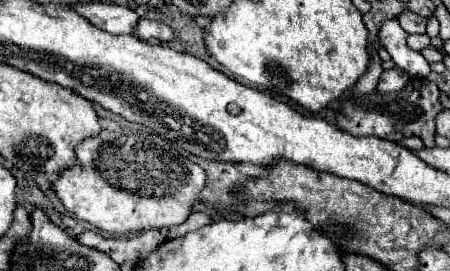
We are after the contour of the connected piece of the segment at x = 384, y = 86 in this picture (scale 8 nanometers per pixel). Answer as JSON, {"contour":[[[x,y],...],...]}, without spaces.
{"contour":[[[391,68],[391,70],[385,70],[383,74],[381,74],[381,78],[379,78],[379,86],[377,86],[377,90],[379,92],[395,92],[395,90],[401,90],[407,82],[409,82],[409,74],[407,72],[403,72],[401,68]]]}

